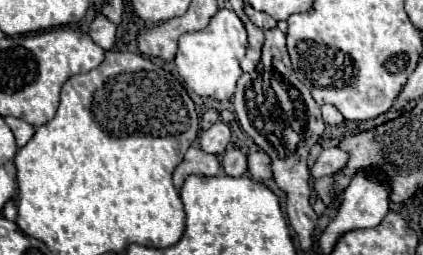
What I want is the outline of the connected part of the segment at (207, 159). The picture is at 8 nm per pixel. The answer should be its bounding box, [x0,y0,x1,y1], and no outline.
[174,147,220,191]

